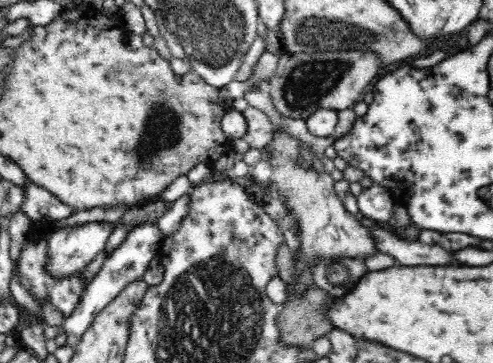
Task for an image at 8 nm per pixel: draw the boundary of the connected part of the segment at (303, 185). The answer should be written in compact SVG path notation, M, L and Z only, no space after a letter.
M273 133L273 144L268 147L273 155L270 158L272 176L269 183L273 184L276 194L298 220L300 236L302 236L300 248L302 260L309 262L315 256L322 256L322 258L335 256L342 260L349 257L366 259L379 253L375 239L367 227L364 227L353 214L345 209L343 201L339 199L342 191L333 178L321 171L319 165L311 165L308 161L304 167L298 164L299 152L305 152L301 141L291 139L285 133Z

